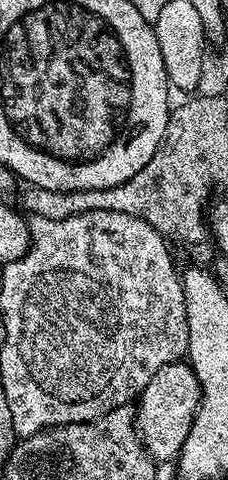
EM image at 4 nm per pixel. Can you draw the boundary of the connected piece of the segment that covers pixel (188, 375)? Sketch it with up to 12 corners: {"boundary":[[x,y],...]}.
{"boundary":[[194,370],[170,389],[144,387],[138,435],[158,463],[173,462],[202,402]]}

